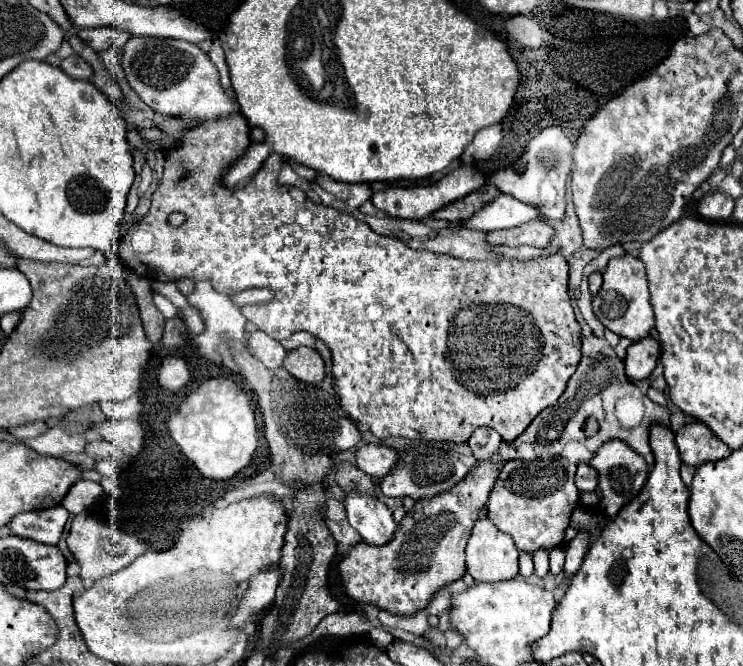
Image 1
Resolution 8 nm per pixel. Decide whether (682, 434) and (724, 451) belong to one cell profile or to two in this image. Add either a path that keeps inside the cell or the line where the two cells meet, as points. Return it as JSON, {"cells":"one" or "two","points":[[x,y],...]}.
{"cells":"one","points":[[696,447],[706,450]]}

